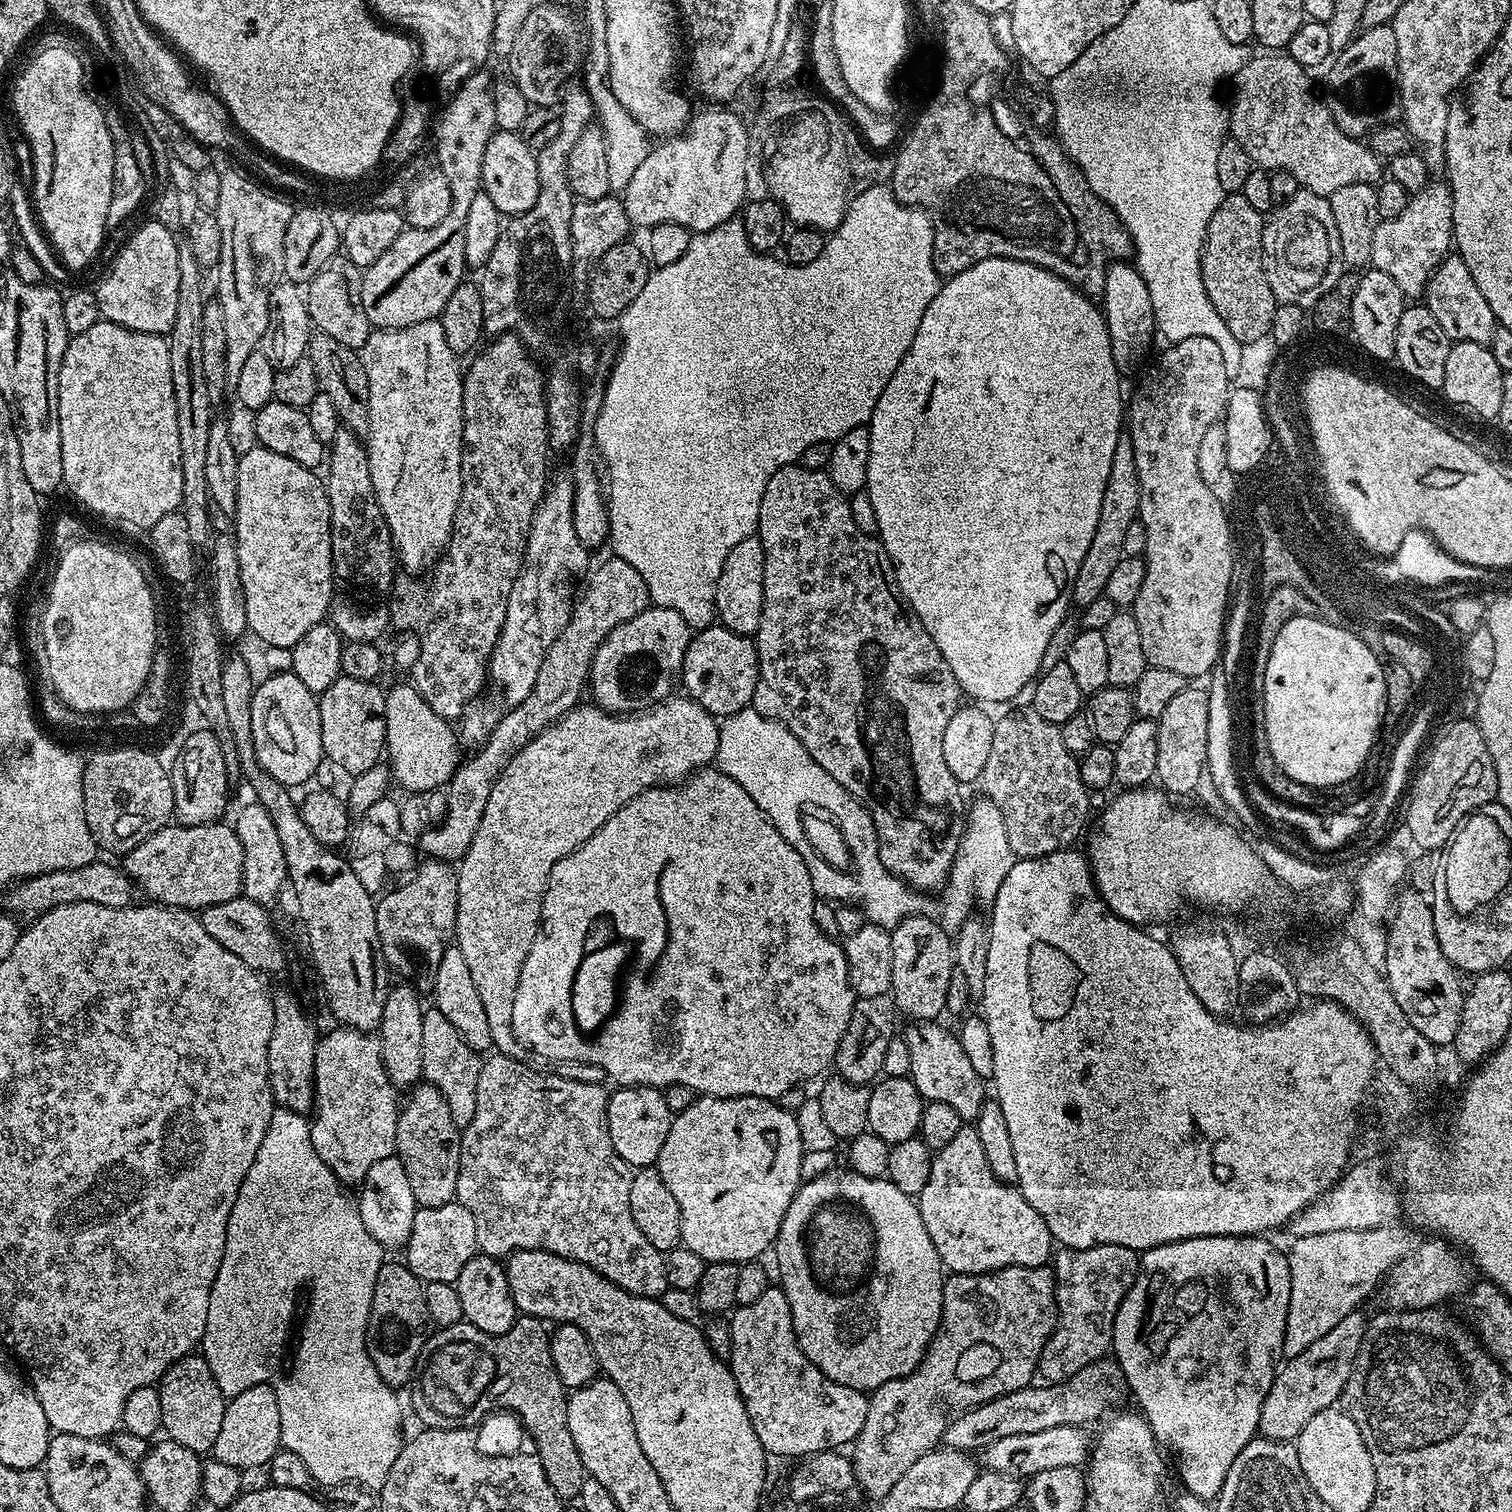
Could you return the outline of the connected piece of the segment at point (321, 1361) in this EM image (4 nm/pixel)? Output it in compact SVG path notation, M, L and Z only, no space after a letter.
M273 1107L270 1126L266 1130L266 1136L262 1138L262 1146L258 1146L256 1161L250 1166L250 1170L242 1178L242 1186L238 1190L238 1198L234 1198L234 1206L230 1210L228 1229L226 1230L226 1242L222 1262L218 1266L218 1274L214 1278L214 1286L210 1294L210 1310L206 1314L206 1330L202 1341L202 1355L204 1361L210 1366L210 1374L214 1374L214 1382L218 1382L218 1390L222 1390L225 1398L231 1398L242 1394L248 1387L256 1384L269 1383L273 1378L272 1367L284 1348L284 1339L288 1336L288 1323L292 1320L292 1311L296 1308L296 1291L308 1283L312 1287L312 1297L308 1300L308 1317L304 1320L304 1329L300 1332L300 1341L296 1344L296 1357L292 1360L292 1369L288 1376L280 1381L275 1381L274 1387L278 1398L278 1406L281 1407L281 1442L285 1449L298 1454L306 1467L313 1475L315 1483L320 1486L346 1484L365 1484L365 1489L379 1490L386 1482L386 1474L390 1474L390 1466L394 1466L394 1458L398 1451L400 1440L400 1400L395 1396L393 1385L387 1384L374 1370L374 1362L370 1362L370 1354L366 1346L366 1334L368 1333L368 1315L370 1314L370 1302L374 1294L374 1286L378 1278L378 1270L386 1262L385 1249L379 1242L370 1236L370 1231L363 1226L359 1214L359 1206L355 1199L348 1197L349 1189L340 1183L318 1158L318 1150L314 1150L310 1138L310 1120L305 1113L295 1112L289 1108Z

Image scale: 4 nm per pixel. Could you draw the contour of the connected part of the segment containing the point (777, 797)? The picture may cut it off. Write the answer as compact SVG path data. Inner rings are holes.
M751 706L723 717L715 763L720 771L734 778L734 782L738 782L738 786L754 798L754 802L758 802L774 830L778 830L788 845L798 850L802 862L806 862L806 870L810 870L810 886L819 899L830 900L837 905L854 904L863 912L867 923L889 930L907 918L908 904L916 904L914 916L935 913L937 901L931 895L926 894L922 900L916 900L916 894L908 896L908 885L903 880L898 884L888 884L888 875L884 876L886 869L880 872L882 862L876 864L880 842L872 844L872 836L844 837L851 852L850 870L835 868L820 857L815 848L808 847L800 800L804 800L804 796L832 796L832 788L828 788L828 784L832 784L834 778L828 780L830 774L824 776L826 770L820 772L822 766L816 768L818 762L810 758L802 742L787 726L758 714ZM896 896L900 896L900 904L896 904ZM920 904L924 904L924 912Z

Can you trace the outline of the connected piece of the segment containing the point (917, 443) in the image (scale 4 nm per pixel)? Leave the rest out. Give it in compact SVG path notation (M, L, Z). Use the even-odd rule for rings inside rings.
M995 256L970 266L965 272L959 272L956 276L951 277L941 287L940 293L934 298L934 302L930 302L930 306L926 306L926 314L922 314L922 326L918 326L918 334L914 334L914 342L910 346L910 350L906 350L902 362L898 362L898 370L894 370L894 378L890 378L890 382L886 382L886 390L882 390L882 394L878 398L878 406L874 406L874 414L866 425L870 438L868 487L866 491L870 496L871 505L874 506L878 539L883 544L886 554L894 566L896 581L905 600L914 610L914 614L918 614L922 626L926 626L930 638L934 638L934 646L938 646L946 666L950 666L954 678L960 683L961 693L965 697L973 696L976 699L973 701L983 702L985 705L1004 704L1007 700L1014 699L1024 687L1027 689L1037 679L1046 646L1049 645L1054 630L1057 630L1064 617L1069 615L1074 578L1082 566L1082 558L1086 558L1086 550L1090 550L1090 542L1096 536L1098 518L1102 510L1102 494L1106 490L1106 478L1110 475L1110 462L1114 458L1115 447L1118 446L1122 437L1122 408L1120 412L1120 379L1122 376L1114 362L1108 324L1104 321L1104 313L1097 305L1095 308L1092 304L1095 303L1085 296L1080 289L1073 288L1071 284L1062 278L1058 278L1053 272L1048 272L1045 268L1039 268L1021 260L1007 260Z

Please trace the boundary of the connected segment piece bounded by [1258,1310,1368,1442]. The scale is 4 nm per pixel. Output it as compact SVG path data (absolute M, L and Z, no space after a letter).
M1355 1310L1346 1314L1344 1318L1329 1333L1322 1338L1318 1338L1312 1346L1307 1346L1302 1354L1289 1359L1283 1367L1277 1371L1276 1377L1272 1380L1270 1390L1266 1394L1266 1402L1262 1402L1260 1411L1259 1435L1266 1440L1286 1440L1295 1442L1300 1437L1306 1422L1314 1418L1314 1414L1325 1412L1339 1401L1340 1395L1344 1392L1346 1378L1350 1378L1350 1370L1356 1361L1358 1350L1362 1346L1364 1331L1368 1328L1368 1320L1360 1310Z

